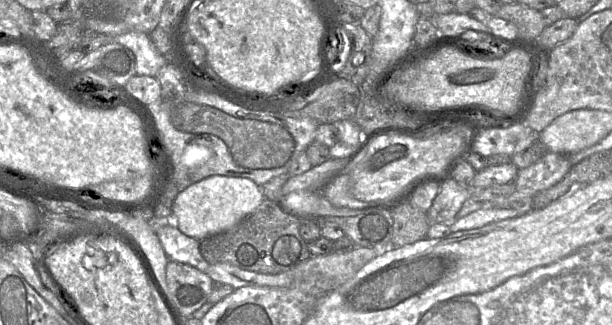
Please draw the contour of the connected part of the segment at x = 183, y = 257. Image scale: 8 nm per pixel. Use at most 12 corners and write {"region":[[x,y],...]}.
{"region":[[174,214],[151,218],[169,260],[206,273],[199,240],[174,226]]}

